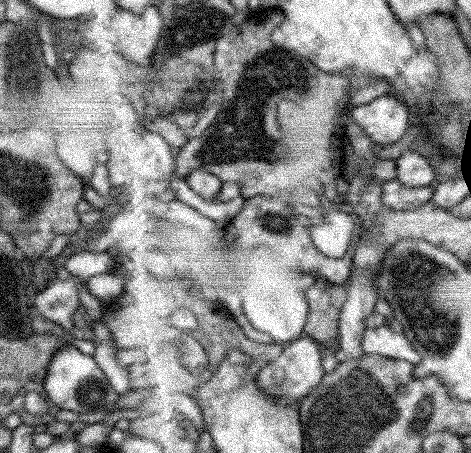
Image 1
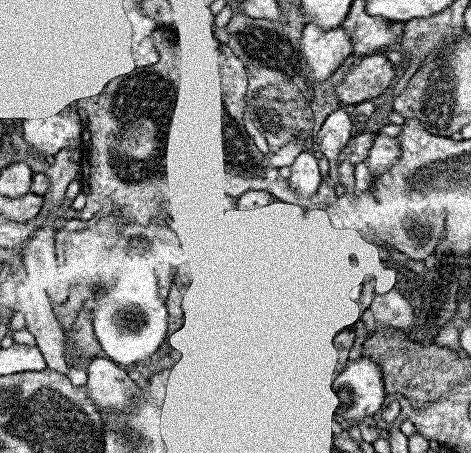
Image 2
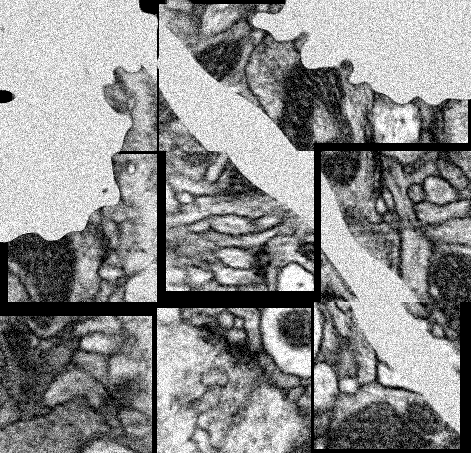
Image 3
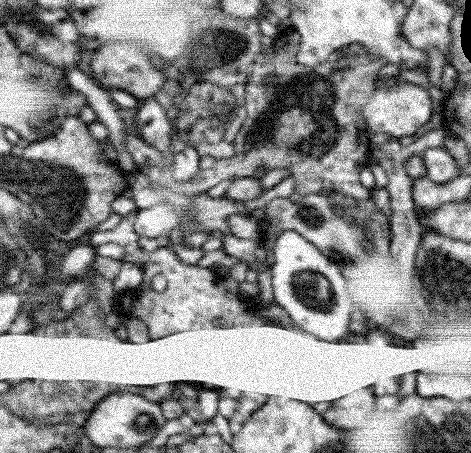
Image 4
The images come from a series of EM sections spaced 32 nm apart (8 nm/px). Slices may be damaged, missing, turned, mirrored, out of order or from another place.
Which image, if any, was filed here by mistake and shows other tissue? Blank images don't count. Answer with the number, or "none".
none

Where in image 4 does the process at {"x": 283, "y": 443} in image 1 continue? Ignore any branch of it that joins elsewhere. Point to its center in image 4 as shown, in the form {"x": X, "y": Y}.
{"x": 284, "y": 437}

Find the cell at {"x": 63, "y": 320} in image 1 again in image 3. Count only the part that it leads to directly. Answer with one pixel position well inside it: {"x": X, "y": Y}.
{"x": 70, "y": 384}

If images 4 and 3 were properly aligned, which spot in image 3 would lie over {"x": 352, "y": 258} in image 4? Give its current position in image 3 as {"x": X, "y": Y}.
{"x": 341, "y": 291}

